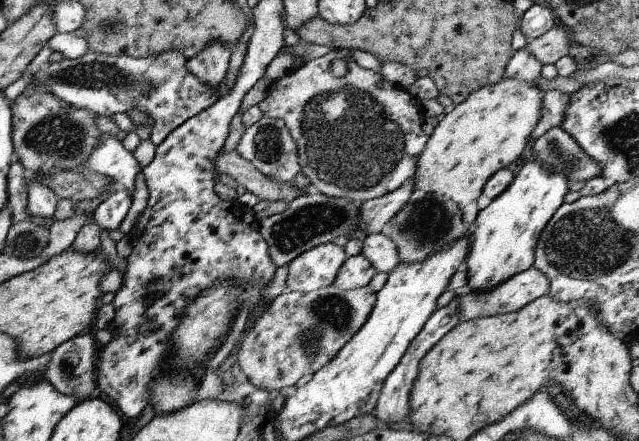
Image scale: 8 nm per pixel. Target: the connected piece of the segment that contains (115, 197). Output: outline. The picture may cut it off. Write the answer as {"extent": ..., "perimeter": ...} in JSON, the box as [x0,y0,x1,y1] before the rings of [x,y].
{"extent":[91,187,132,232],"perimeter":[[[117,187],[109,196],[94,209],[91,215],[91,220],[107,232],[118,229],[132,205],[132,194],[126,189]]]}

